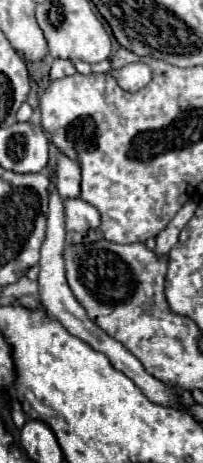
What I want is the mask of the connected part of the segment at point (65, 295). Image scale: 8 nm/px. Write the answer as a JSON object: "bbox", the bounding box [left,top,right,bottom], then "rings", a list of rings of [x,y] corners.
{"bbox":[38,189,184,409],"rings":[[[52,189],[52,191],[50,191],[50,209],[48,209],[46,241],[44,241],[44,245],[42,245],[40,275],[38,275],[38,283],[40,283],[40,293],[38,293],[38,295],[40,295],[42,307],[48,311],[48,315],[56,317],[56,319],[62,323],[62,327],[64,327],[70,335],[82,339],[82,341],[88,343],[92,349],[104,353],[104,355],[110,359],[110,363],[112,363],[116,369],[120,369],[122,373],[126,373],[126,375],[142,389],[142,393],[144,393],[150,401],[154,401],[154,403],[158,403],[158,405],[164,405],[164,407],[178,407],[178,409],[182,409],[184,405],[178,401],[178,391],[176,391],[176,389],[172,389],[170,385],[166,385],[166,383],[158,381],[156,377],[152,377],[150,373],[146,373],[146,369],[142,367],[142,363],[140,363],[122,343],[114,341],[110,335],[106,335],[98,325],[94,325],[94,323],[90,321],[90,317],[86,315],[84,307],[78,303],[78,299],[74,297],[74,293],[70,291],[70,287],[68,287],[68,283],[66,283],[66,269],[64,269],[64,257],[62,257],[62,251],[64,251],[64,237],[66,237],[64,199],[58,195],[56,189]]]}

